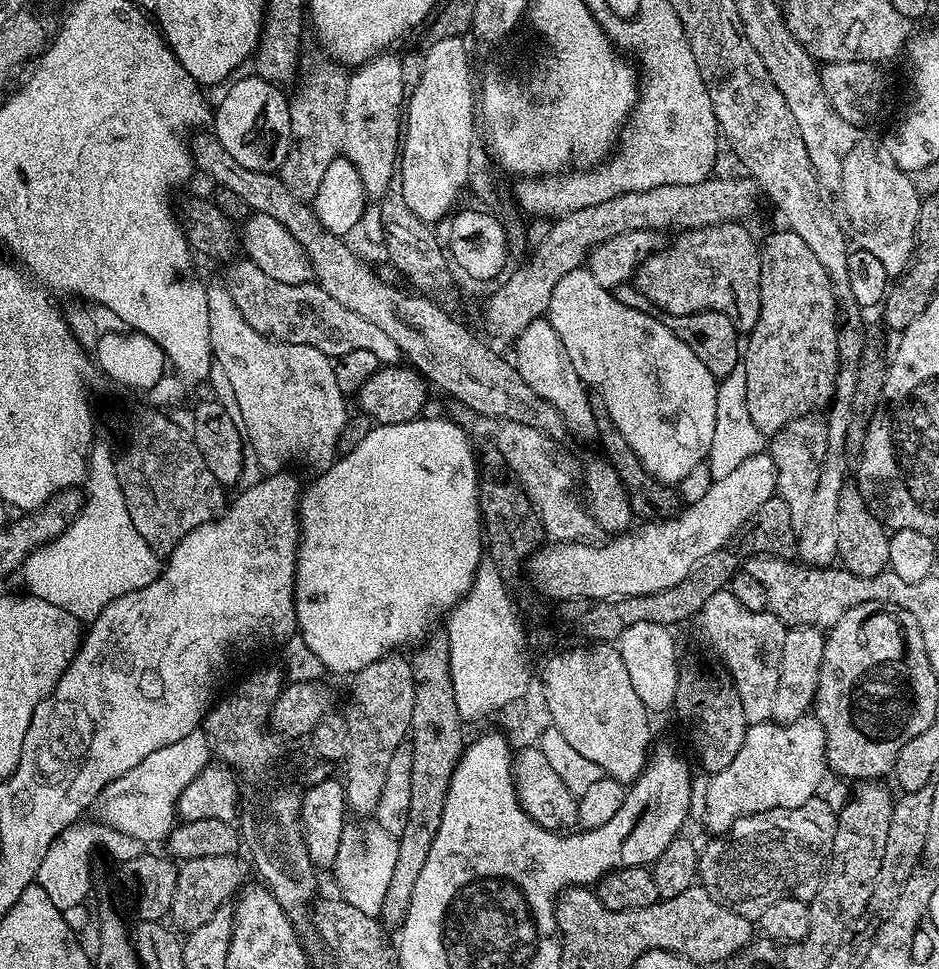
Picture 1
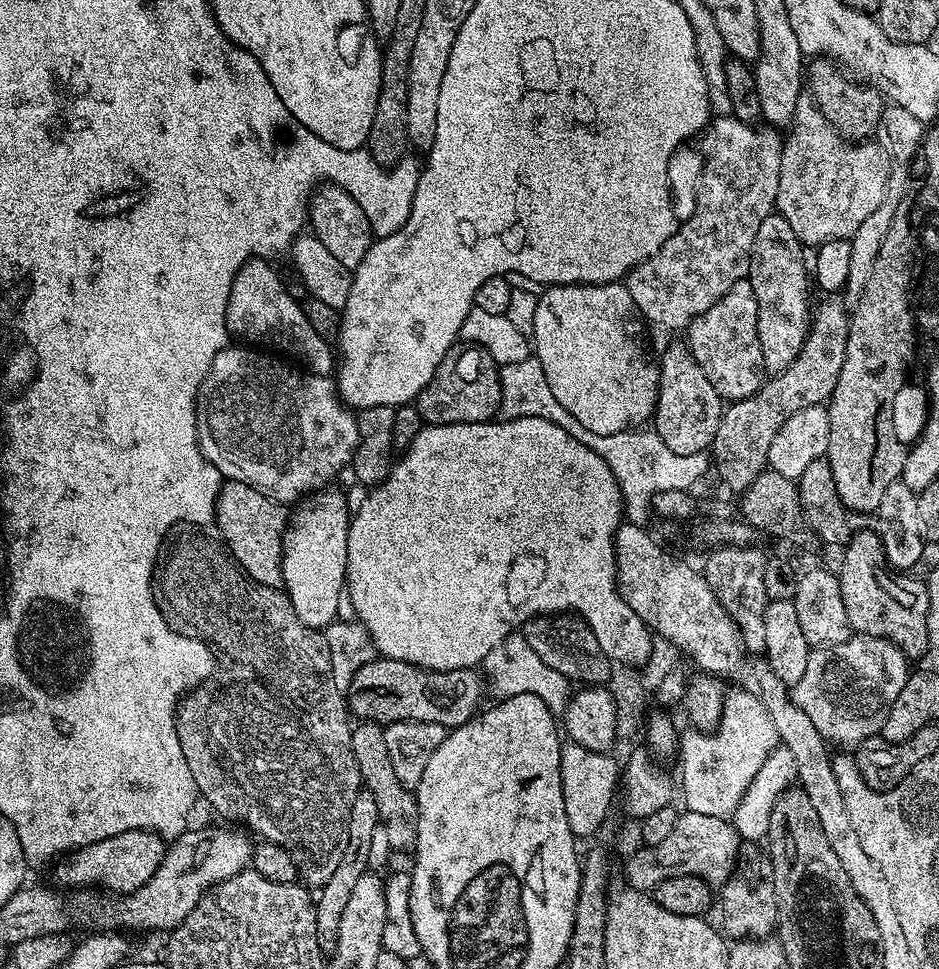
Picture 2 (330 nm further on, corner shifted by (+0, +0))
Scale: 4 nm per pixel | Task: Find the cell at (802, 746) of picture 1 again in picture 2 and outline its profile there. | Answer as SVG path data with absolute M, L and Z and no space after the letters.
M853 634L846 642L838 642L838 646L812 648L802 678L791 685L790 691L793 702L810 714L810 722L818 726L825 741L841 744L844 750L855 750L862 741L879 733L886 722L886 714L890 714L890 706L894 706L894 698L898 698L902 686L906 686L909 675L910 661L901 648L877 636Z

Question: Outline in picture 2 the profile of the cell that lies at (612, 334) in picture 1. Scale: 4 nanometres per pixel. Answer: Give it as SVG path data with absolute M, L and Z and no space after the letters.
M624 282L614 284L553 284L545 287L538 295L533 332L530 335L534 341L534 355L537 360L542 362L542 370L546 374L546 382L550 386L554 398L562 406L566 406L566 410L570 414L574 414L574 418L578 418L578 422L582 422L582 426L586 426L586 430L594 430L594 434L618 434L619 432L636 430L647 425L644 424L647 420L649 423L653 419L658 390L660 389L660 370L653 361L651 364L644 357L644 352L640 349L641 320L641 314L634 306L634 298L630 298L630 290L627 283Z

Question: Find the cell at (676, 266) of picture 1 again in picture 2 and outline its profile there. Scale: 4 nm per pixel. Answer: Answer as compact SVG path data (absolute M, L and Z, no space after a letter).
M747 278L734 282L730 290L706 314L694 318L686 329L686 343L694 354L698 366L706 370L706 378L710 378L710 386L718 390L720 399L725 402L750 398L760 389L766 379L762 362L762 346L758 346L758 298L754 298L754 286L750 286Z

